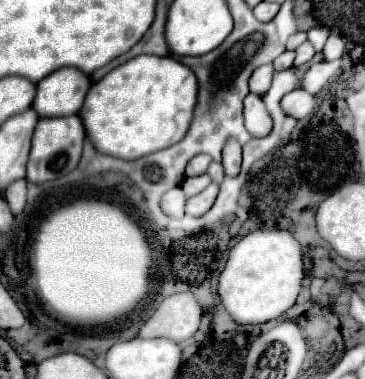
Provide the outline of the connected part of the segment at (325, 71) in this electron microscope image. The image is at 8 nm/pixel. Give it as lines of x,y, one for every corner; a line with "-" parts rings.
321,61
309,67
309,71
303,75
303,89
309,93
319,93
333,75
341,71
341,61

